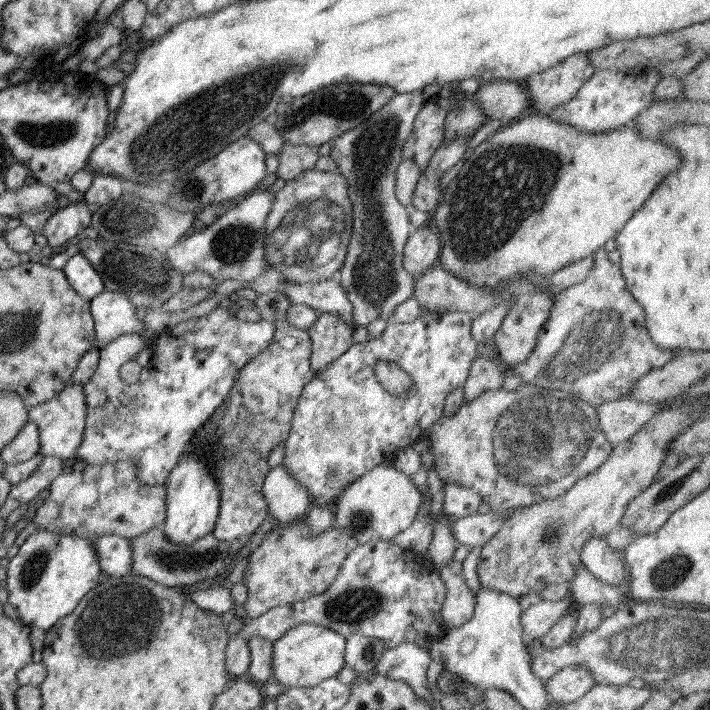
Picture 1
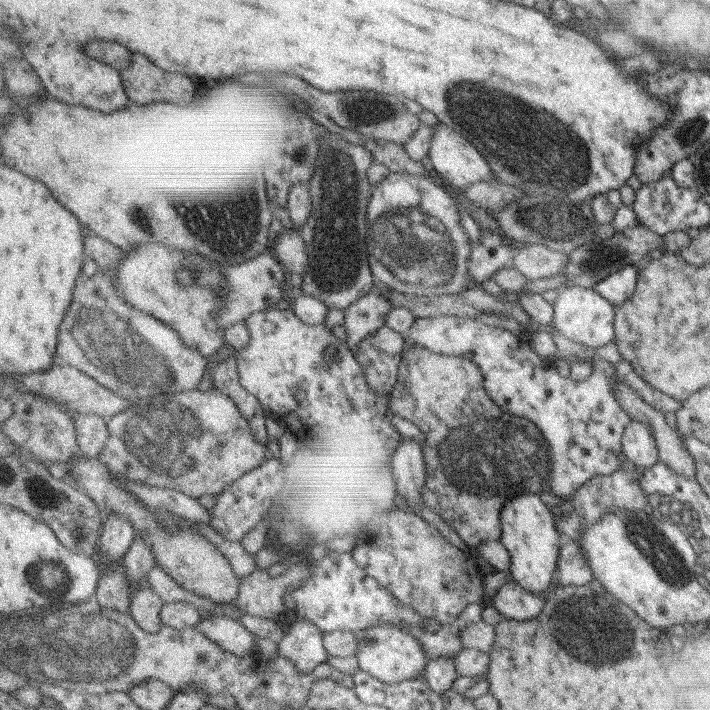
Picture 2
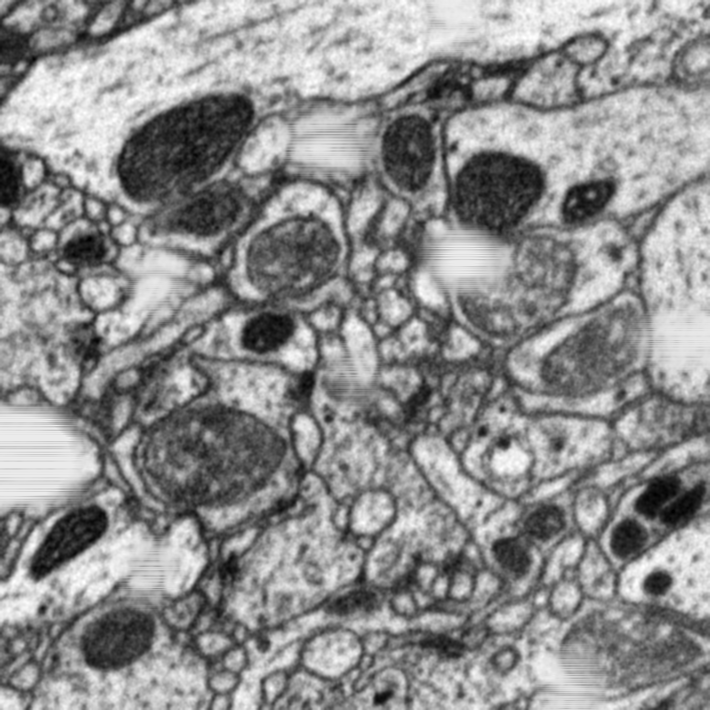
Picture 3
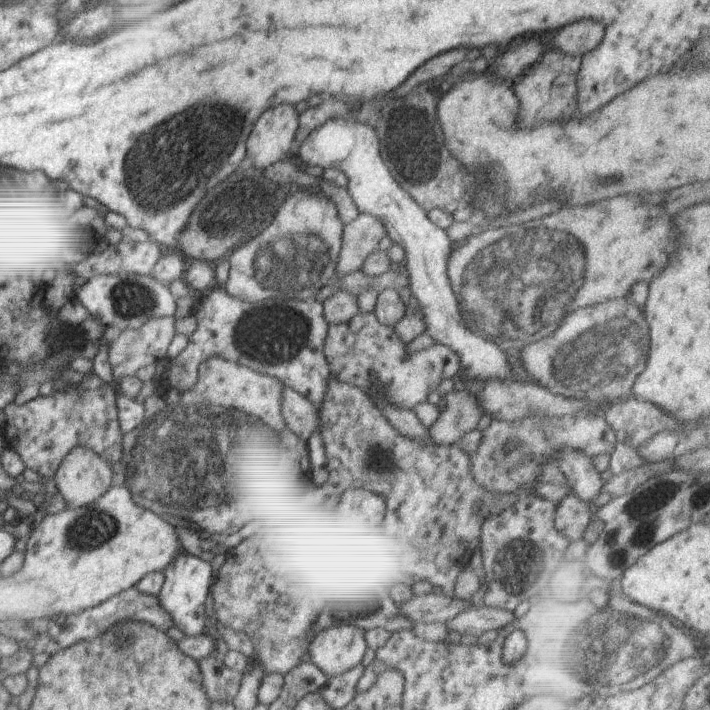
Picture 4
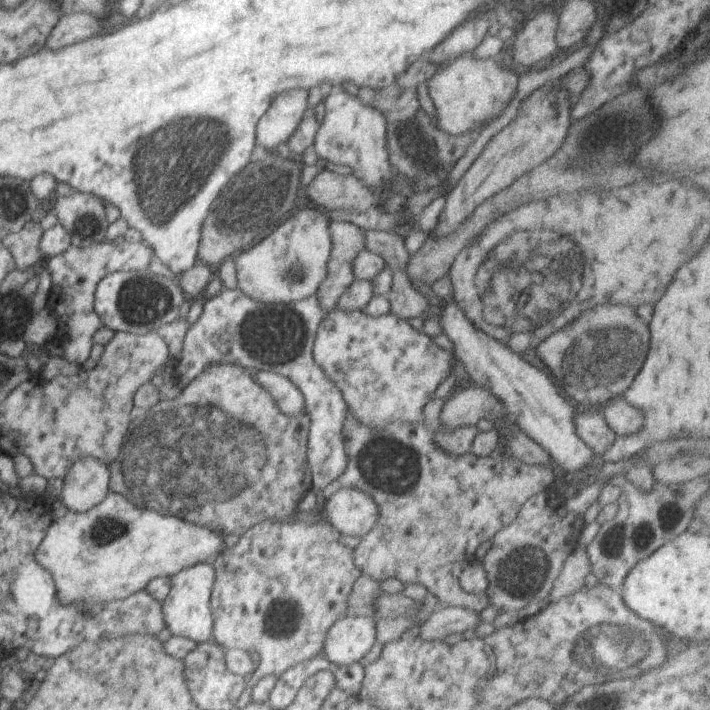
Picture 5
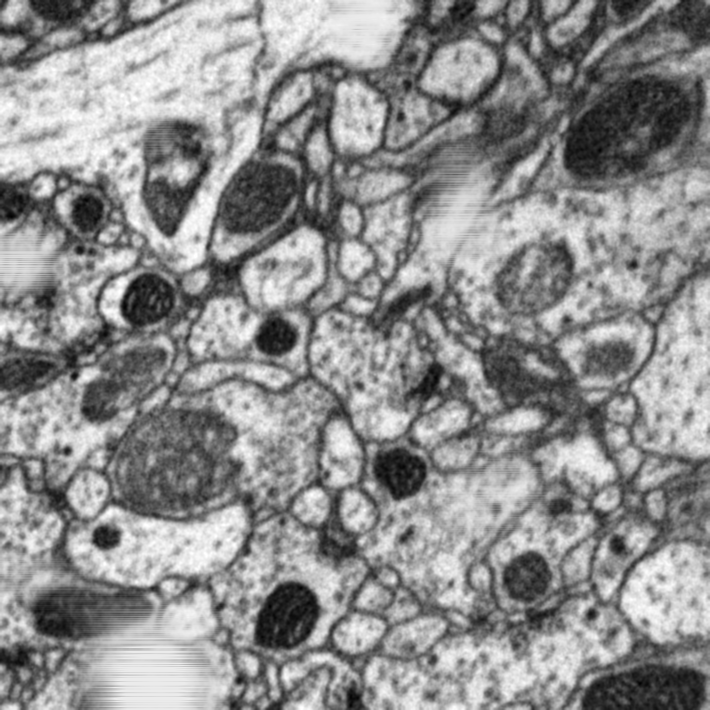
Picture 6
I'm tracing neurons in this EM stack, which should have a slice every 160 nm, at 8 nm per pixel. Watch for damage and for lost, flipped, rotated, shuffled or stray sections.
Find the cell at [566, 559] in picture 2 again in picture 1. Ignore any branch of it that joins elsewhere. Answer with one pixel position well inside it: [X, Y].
[114, 553]

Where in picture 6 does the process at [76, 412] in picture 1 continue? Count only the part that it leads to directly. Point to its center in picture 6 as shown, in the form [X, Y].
[89, 492]

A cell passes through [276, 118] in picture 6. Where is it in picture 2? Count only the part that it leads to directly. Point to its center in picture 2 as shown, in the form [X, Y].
[453, 159]

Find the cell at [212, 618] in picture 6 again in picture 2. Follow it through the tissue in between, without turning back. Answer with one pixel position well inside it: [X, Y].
[528, 533]

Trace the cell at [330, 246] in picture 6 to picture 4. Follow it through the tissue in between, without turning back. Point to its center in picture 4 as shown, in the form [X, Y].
[364, 237]

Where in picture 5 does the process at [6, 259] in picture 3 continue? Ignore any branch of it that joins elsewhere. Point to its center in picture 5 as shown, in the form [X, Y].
[25, 245]

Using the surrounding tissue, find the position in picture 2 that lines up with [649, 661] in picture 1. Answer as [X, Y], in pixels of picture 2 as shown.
[60, 661]

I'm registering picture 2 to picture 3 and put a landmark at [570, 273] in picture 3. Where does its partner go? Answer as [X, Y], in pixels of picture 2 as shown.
[139, 273]

